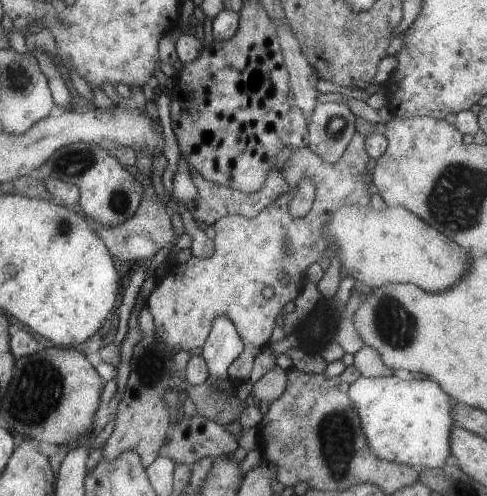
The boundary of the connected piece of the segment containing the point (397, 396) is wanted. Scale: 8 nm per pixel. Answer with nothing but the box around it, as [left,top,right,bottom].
[347,375,454,472]

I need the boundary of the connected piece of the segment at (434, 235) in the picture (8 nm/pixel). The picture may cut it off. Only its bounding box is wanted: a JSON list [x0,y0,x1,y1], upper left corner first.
[324,205,471,293]

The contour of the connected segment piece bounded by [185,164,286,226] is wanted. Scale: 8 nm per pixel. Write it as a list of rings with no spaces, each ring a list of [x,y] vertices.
[[[273,164],[268,172],[268,177],[264,180],[261,188],[256,193],[245,194],[235,189],[230,189],[221,185],[207,182],[201,175],[198,175],[188,165],[187,170],[192,178],[193,184],[197,189],[197,196],[188,205],[185,205],[193,218],[204,222],[207,226],[214,224],[216,220],[227,215],[241,215],[244,217],[254,217],[258,215],[267,205],[270,205],[281,192],[285,190],[286,183],[283,181],[281,170]]]

